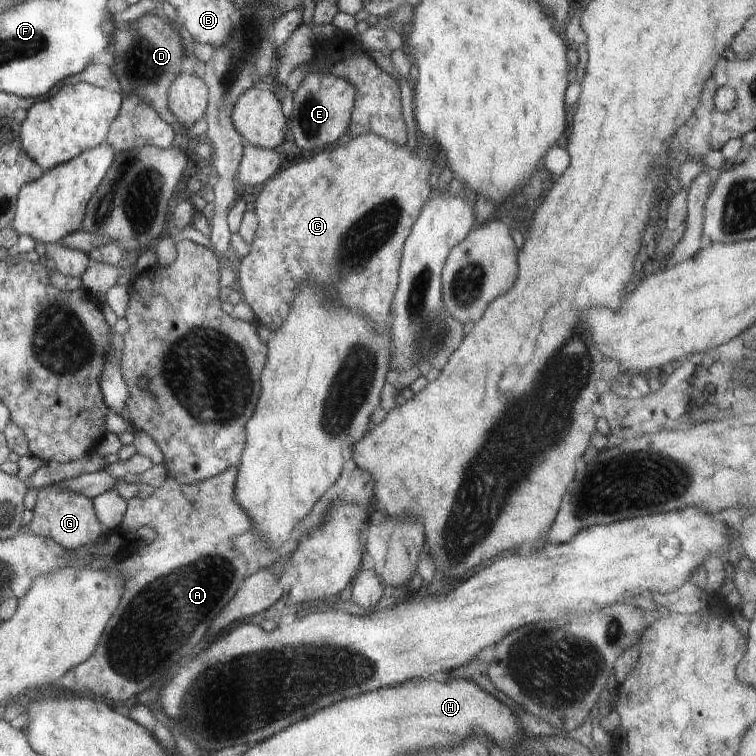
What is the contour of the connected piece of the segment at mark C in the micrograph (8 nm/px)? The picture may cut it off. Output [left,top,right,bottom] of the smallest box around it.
[238,133,434,331]

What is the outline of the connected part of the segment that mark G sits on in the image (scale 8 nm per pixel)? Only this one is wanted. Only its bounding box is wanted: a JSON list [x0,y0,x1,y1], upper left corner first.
[28,483,106,550]

